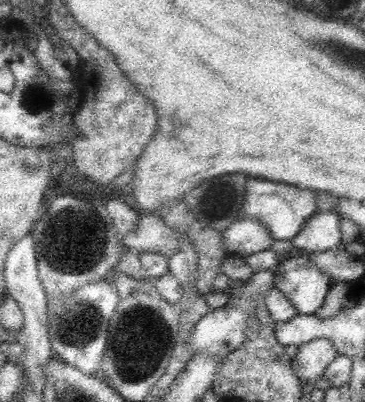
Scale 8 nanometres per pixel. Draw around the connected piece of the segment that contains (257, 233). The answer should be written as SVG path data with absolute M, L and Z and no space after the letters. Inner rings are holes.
M252 217L239 218L223 232L223 237L224 248L240 257L271 249L275 241L268 227Z

